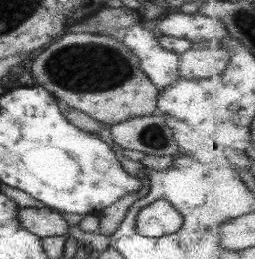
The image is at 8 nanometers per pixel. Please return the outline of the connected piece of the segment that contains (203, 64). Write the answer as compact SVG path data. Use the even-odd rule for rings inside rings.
M198 46L192 47L178 55L178 74L181 80L221 77L230 65L231 52L223 47Z

